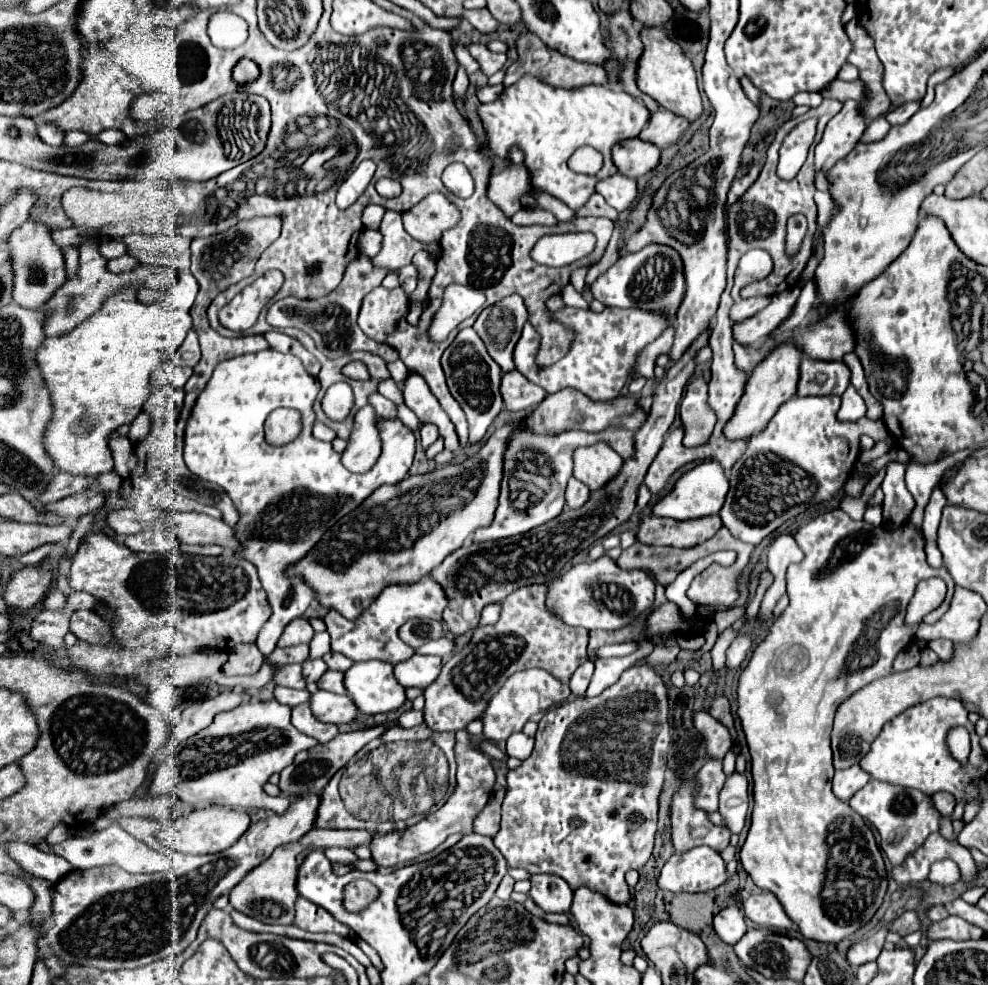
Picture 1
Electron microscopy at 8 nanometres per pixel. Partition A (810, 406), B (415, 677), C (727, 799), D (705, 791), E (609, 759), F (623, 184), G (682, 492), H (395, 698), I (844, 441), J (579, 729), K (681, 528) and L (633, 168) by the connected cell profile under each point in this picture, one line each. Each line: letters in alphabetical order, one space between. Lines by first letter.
A I
B
C
D
E J
F
G
H
K
L

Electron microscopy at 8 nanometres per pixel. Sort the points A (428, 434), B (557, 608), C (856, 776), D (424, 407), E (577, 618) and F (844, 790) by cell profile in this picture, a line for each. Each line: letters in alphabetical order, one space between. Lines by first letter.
A
B E
C F
D

